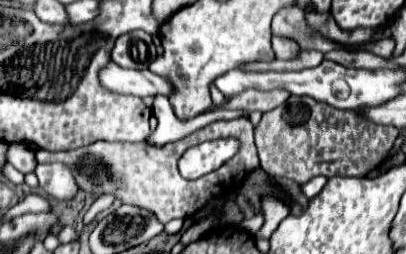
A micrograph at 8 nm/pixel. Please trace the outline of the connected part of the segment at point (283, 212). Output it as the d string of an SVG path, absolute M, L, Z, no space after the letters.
M261 196L261 210L265 214L265 224L263 228L257 232L259 238L269 238L273 234L273 230L279 226L279 222L291 214L291 208L287 204L283 204L279 198L275 196Z

